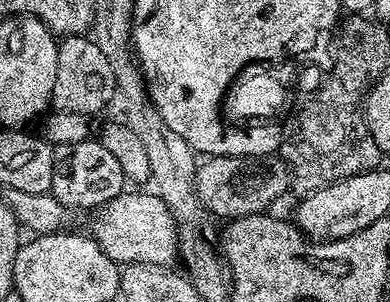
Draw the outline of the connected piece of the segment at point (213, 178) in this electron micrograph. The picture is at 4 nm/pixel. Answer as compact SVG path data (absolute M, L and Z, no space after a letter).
M206 157L203 165L201 162L196 169L196 188L202 208L211 218L222 217L221 219L266 213L269 205L292 185L289 168L281 160L274 160L255 163L241 157Z

